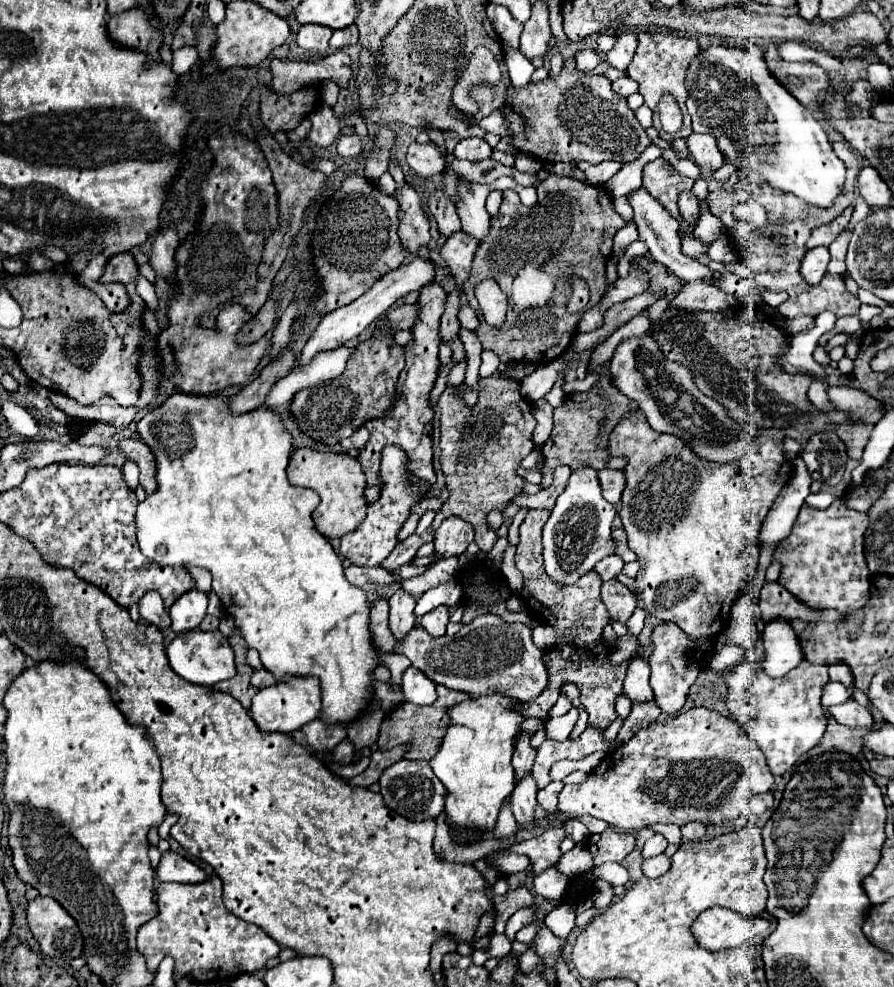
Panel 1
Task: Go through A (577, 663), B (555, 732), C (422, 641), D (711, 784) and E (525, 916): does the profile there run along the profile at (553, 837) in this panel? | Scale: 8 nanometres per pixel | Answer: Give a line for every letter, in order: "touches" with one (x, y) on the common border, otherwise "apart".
A: apart
B: apart
C: apart
D: touches (554, 825)
E: apart

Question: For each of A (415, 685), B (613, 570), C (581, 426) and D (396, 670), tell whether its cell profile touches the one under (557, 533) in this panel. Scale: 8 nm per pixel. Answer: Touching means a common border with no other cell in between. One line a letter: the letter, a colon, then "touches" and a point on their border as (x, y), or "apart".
A: apart
B: touches (603, 557)
C: touches (584, 467)
D: apart

